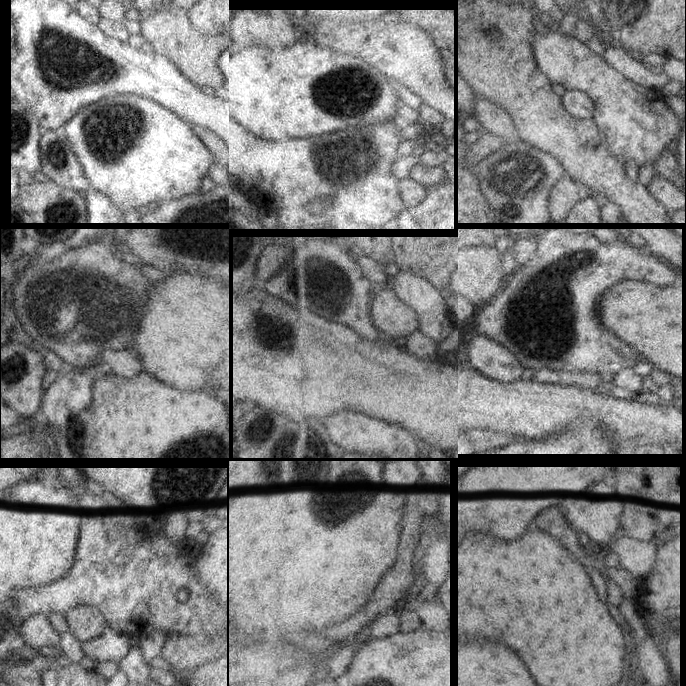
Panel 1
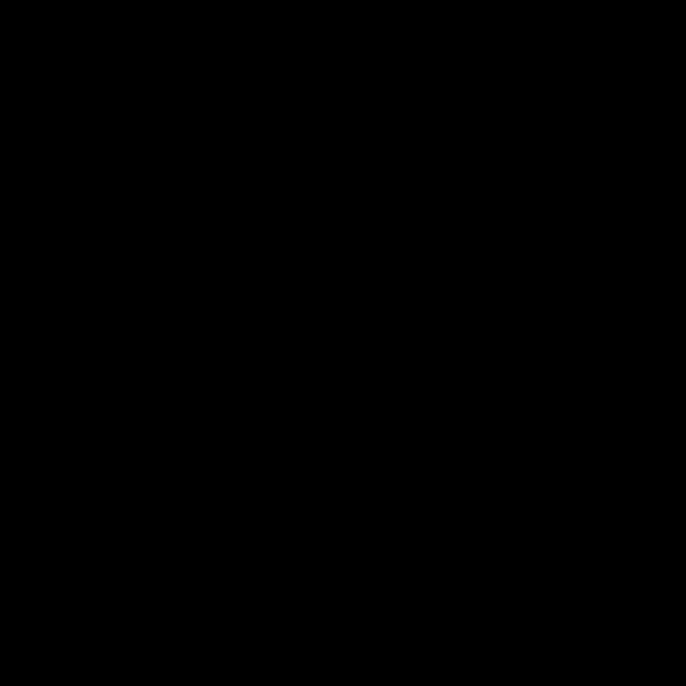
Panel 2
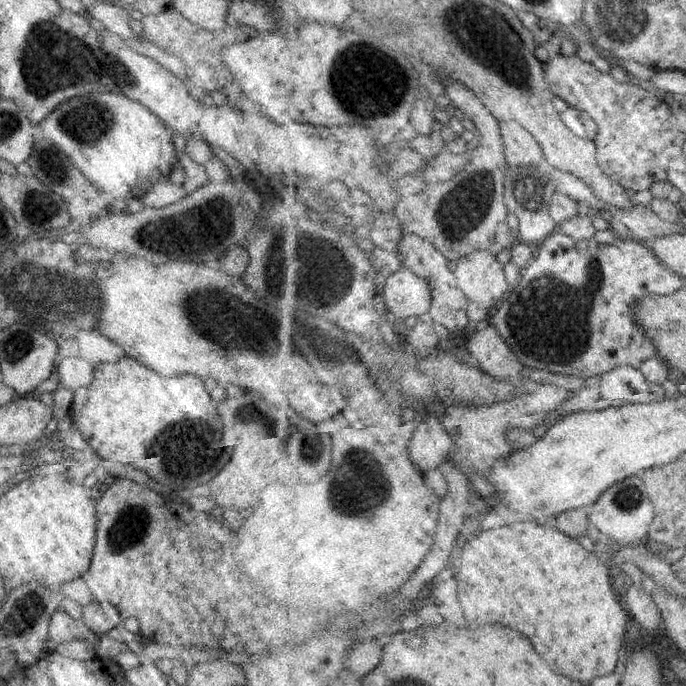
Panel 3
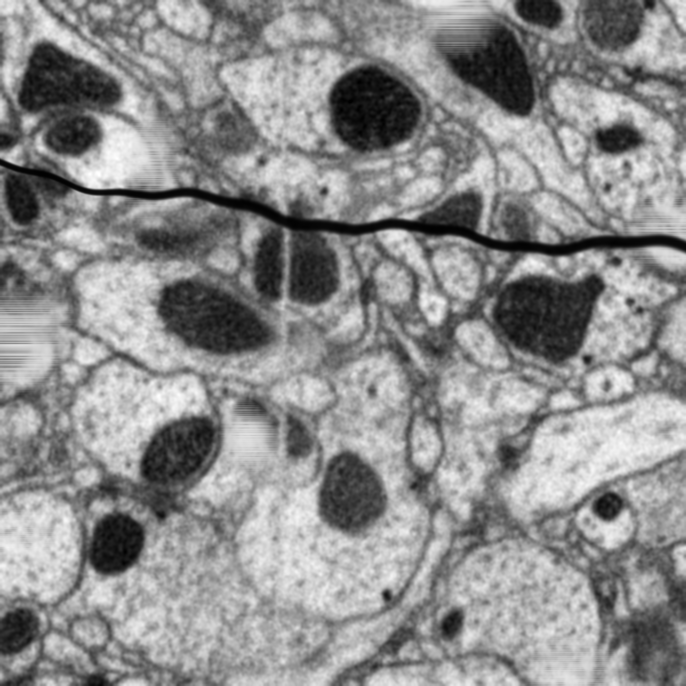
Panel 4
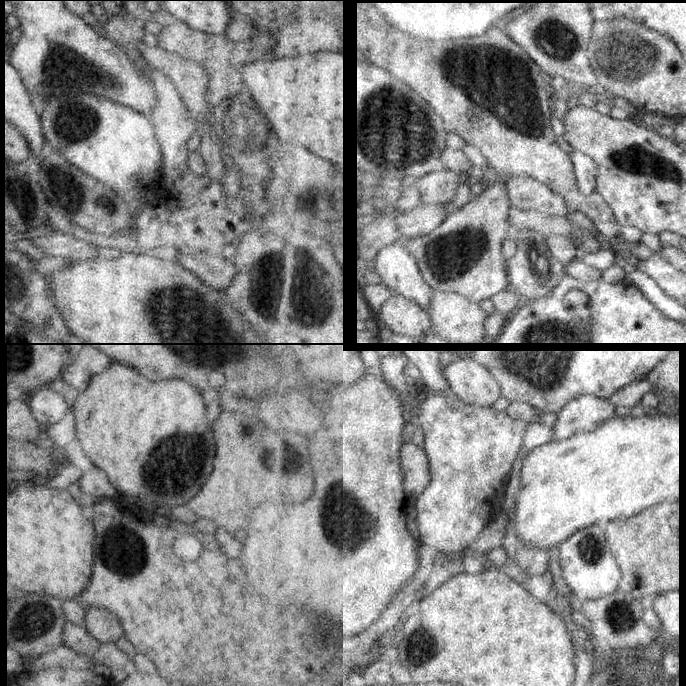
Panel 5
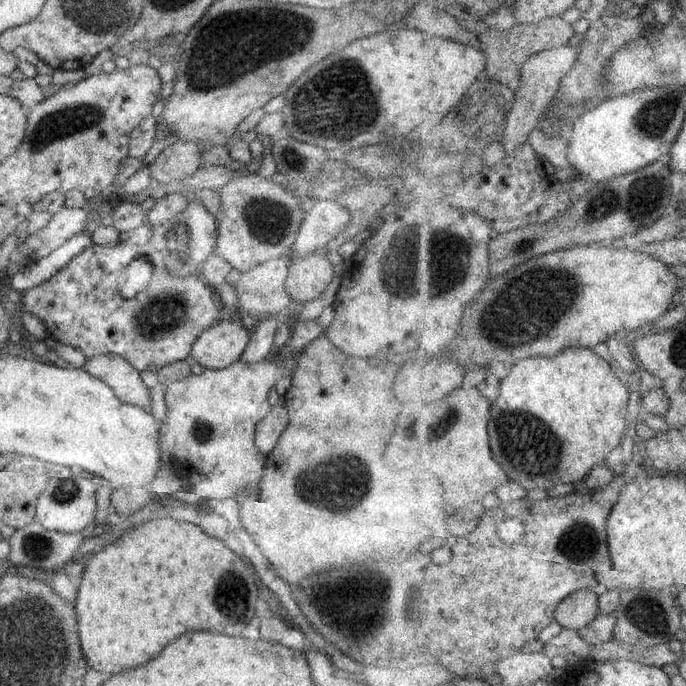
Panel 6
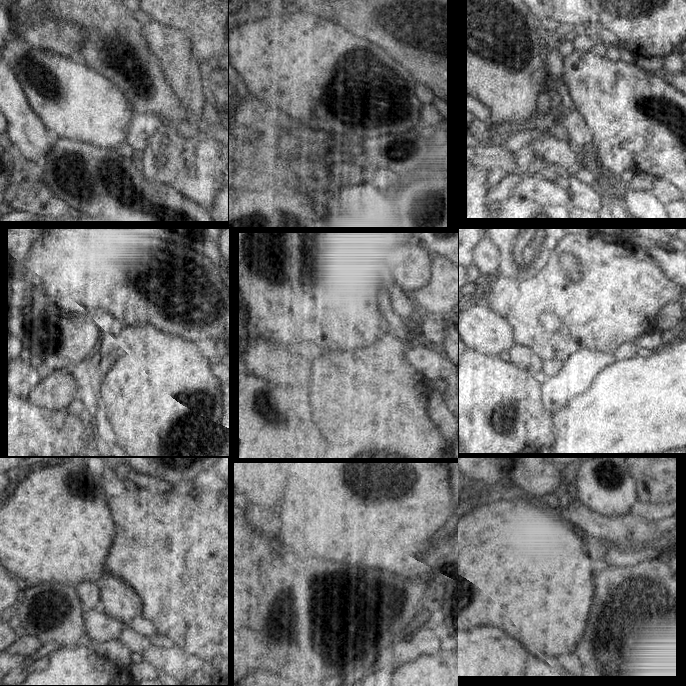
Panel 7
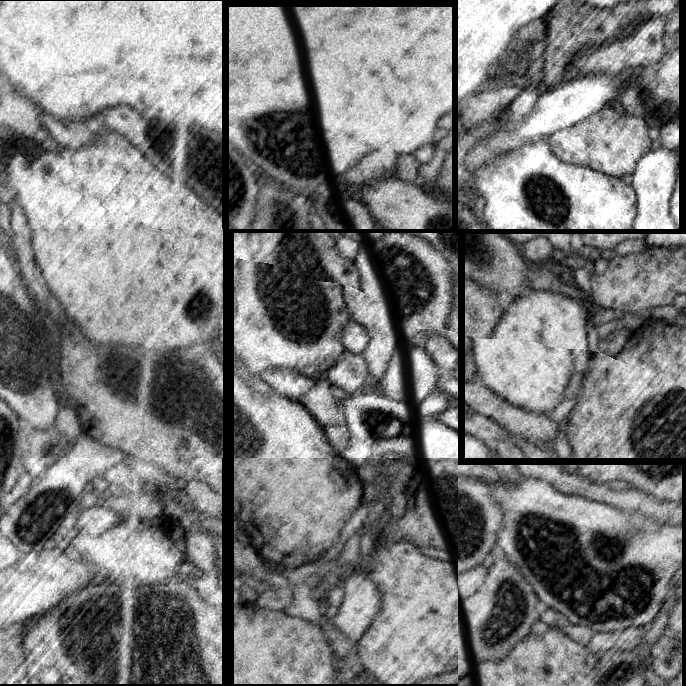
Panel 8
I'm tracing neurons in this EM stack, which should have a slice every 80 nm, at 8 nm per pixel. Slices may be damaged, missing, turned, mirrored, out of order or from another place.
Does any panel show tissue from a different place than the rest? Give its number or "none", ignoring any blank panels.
8

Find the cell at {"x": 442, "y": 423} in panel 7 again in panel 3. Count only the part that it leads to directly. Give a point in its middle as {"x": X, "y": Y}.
{"x": 430, "y": 447}

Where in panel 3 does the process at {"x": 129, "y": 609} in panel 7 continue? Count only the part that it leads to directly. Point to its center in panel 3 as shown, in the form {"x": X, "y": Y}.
{"x": 100, "y": 618}

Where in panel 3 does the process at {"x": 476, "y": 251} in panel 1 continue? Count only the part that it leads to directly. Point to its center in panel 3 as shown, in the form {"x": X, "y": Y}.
{"x": 482, "y": 276}

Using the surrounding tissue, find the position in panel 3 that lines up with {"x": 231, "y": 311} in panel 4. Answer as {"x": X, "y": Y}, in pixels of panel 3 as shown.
{"x": 230, "y": 311}

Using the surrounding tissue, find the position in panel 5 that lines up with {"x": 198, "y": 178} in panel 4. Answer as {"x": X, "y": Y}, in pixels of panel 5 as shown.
{"x": 211, "y": 168}

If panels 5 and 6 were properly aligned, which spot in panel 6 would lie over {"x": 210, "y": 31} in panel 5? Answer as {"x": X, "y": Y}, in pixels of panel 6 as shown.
{"x": 524, "y": 22}

